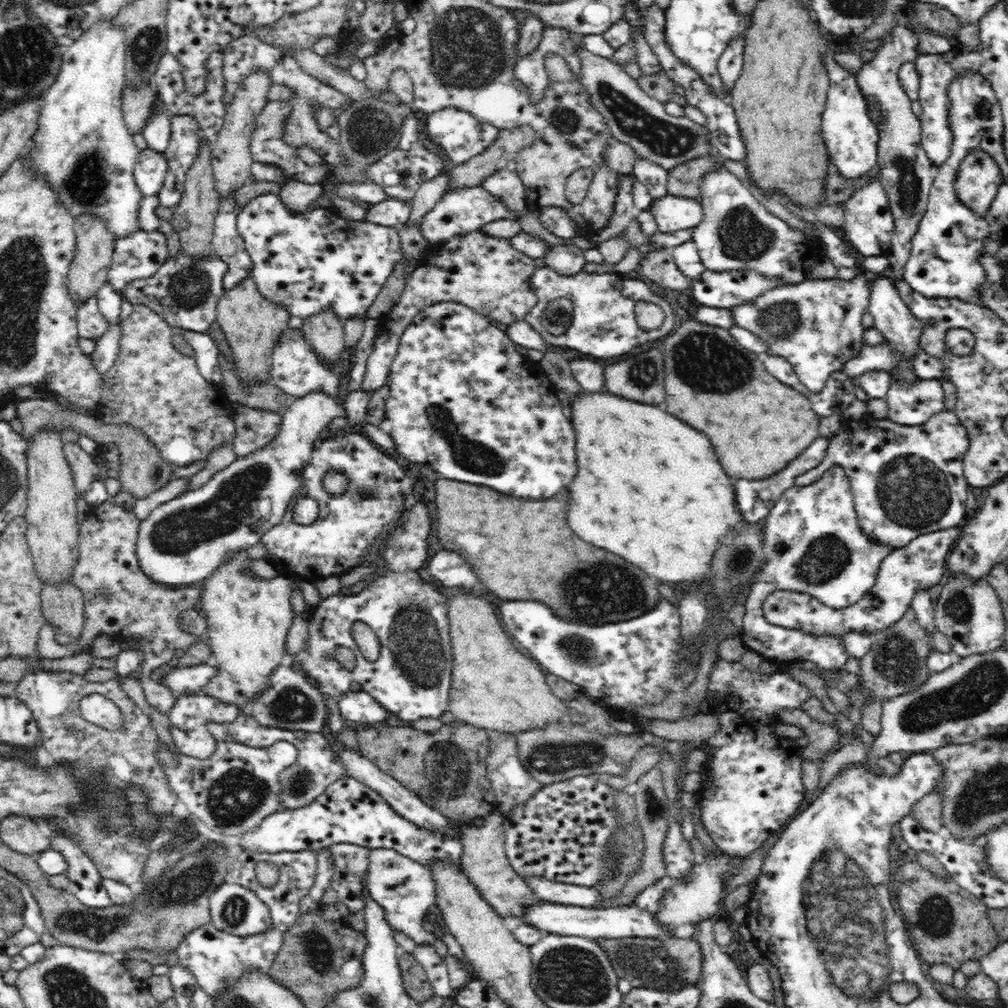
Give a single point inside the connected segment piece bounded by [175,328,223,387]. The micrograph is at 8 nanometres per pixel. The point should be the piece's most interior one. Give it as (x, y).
(205, 354)

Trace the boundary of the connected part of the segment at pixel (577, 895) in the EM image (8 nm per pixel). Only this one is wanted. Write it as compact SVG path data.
M524 878L534 889L536 896L545 902L588 908L603 900L602 893L596 887L588 888L560 882L550 882L545 878Z

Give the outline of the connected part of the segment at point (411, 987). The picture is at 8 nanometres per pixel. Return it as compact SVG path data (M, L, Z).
M399 952L398 969L407 996L414 999L416 1003L422 1004L435 996L424 969L416 962L413 953Z

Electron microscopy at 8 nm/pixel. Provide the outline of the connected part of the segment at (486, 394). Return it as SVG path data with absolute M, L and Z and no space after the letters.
M442 301L416 315L399 341L396 358L389 372L390 397L385 404L384 426L404 458L408 458L415 464L434 458L432 469L444 479L492 487L508 496L526 498L526 500L544 500L544 496L554 496L556 492L572 484L572 476L576 476L576 470L578 470L576 435L573 434L572 423L568 420L566 410L557 398L554 384L541 368L541 364L533 363L531 359L518 353L512 339L504 331L498 329L494 322L466 305L460 305L459 302Z

